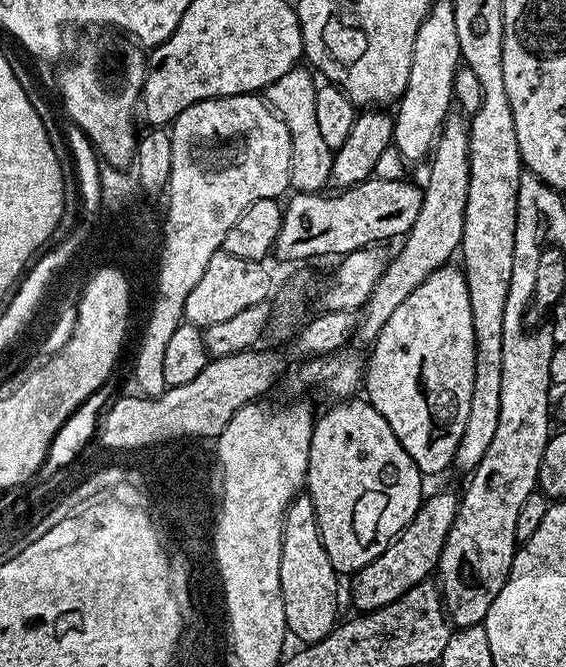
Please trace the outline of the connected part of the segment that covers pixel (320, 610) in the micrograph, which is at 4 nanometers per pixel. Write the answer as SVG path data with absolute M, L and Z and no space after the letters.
M301 494L292 501L288 513L284 515L280 581L288 631L305 645L316 644L326 638L338 623L336 580L338 573L330 566L330 558L326 558L312 500L307 494Z

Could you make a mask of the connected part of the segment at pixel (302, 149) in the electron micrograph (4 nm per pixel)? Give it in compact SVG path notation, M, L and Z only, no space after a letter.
M297 66L286 74L282 74L282 78L278 78L278 82L269 84L266 89L267 103L284 121L286 130L290 130L292 139L291 187L296 192L319 192L327 189L332 179L334 152L333 149L326 146L322 133L318 130L318 117L314 115L314 98L318 84L317 81L312 81L311 75L313 76L313 73L307 67Z

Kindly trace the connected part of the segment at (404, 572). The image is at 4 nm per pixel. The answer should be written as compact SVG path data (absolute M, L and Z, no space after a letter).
M436 492L429 500L427 497L414 514L412 521L393 538L386 550L368 566L353 573L352 602L356 608L355 611L363 614L389 605L390 602L402 598L406 590L418 586L437 571L442 546L446 546L450 526L454 526L457 503L457 493Z

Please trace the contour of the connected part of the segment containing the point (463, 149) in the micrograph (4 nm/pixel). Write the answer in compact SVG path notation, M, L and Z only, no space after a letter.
M449 115L434 146L432 169L428 172L428 184L423 185L424 201L422 210L414 226L403 237L400 253L389 259L388 269L374 286L372 297L364 305L358 316L354 335L355 343L370 346L382 330L386 318L402 306L417 286L434 270L445 267L448 260L460 251L462 226L466 218L466 190L470 186L470 166L468 165L468 126L463 115Z

